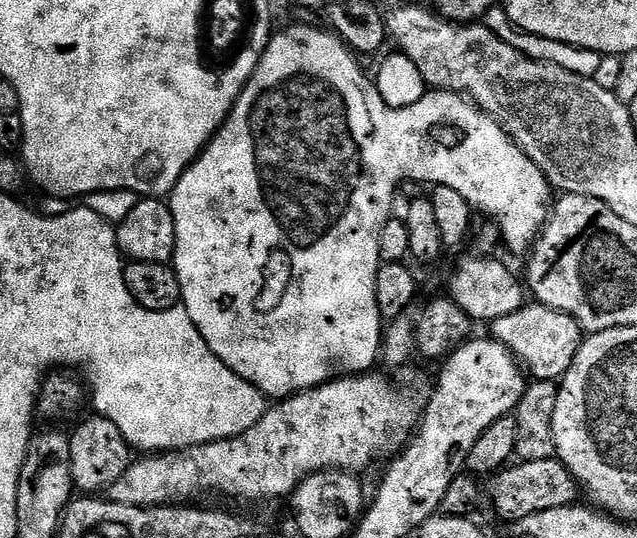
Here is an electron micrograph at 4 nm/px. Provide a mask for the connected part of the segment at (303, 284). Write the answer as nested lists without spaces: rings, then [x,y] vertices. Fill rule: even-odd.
[[[289,26],[286,30],[278,29],[276,33],[270,37],[269,41],[264,43],[261,51],[261,59],[259,64],[253,67],[253,75],[249,77],[249,81],[246,82],[243,89],[241,89],[241,95],[237,97],[237,102],[233,106],[232,112],[229,113],[228,118],[225,120],[225,125],[209,139],[204,150],[197,155],[196,158],[190,162],[189,167],[183,172],[181,179],[175,184],[173,193],[168,195],[167,201],[169,203],[169,210],[173,214],[175,220],[175,252],[173,253],[172,267],[174,272],[177,274],[179,280],[179,288],[181,289],[181,302],[185,307],[185,311],[191,316],[191,320],[195,324],[195,328],[199,328],[199,332],[203,336],[203,340],[211,348],[211,352],[215,352],[215,356],[219,356],[221,362],[227,364],[227,368],[231,368],[239,377],[245,378],[256,388],[261,391],[262,394],[268,396],[273,400],[284,400],[300,391],[311,390],[315,386],[321,386],[325,382],[332,382],[335,378],[344,378],[346,376],[360,376],[366,372],[374,369],[373,365],[378,365],[379,355],[381,353],[381,340],[383,337],[383,319],[379,312],[379,304],[375,304],[375,276],[377,275],[377,269],[381,267],[381,253],[379,252],[379,232],[383,232],[383,224],[387,224],[387,220],[394,213],[393,210],[393,197],[397,194],[397,185],[406,178],[409,182],[429,182],[428,184],[436,184],[438,186],[446,186],[447,188],[455,188],[455,192],[459,192],[459,196],[463,196],[463,200],[467,200],[470,206],[473,207],[474,211],[480,212],[481,210],[485,214],[490,214],[491,217],[497,220],[497,226],[501,229],[501,234],[505,237],[505,242],[514,250],[515,253],[521,254],[530,249],[533,243],[537,241],[539,237],[539,231],[542,226],[545,225],[550,213],[551,213],[551,198],[549,202],[549,193],[551,193],[551,187],[549,179],[546,178],[545,174],[537,165],[535,165],[526,154],[517,147],[517,143],[510,138],[507,131],[500,126],[499,123],[493,119],[492,116],[485,113],[480,106],[474,104],[468,97],[460,94],[455,94],[447,90],[440,88],[434,89],[432,92],[426,92],[418,102],[411,104],[407,108],[391,108],[383,100],[383,96],[379,96],[376,85],[371,81],[367,75],[361,71],[358,55],[354,54],[345,42],[337,37],[336,33],[332,29],[326,28],[326,30],[320,30],[317,26]],[[285,78],[313,78],[313,82],[317,82],[317,90],[333,90],[333,94],[325,94],[325,98],[329,98],[329,106],[325,106],[325,102],[321,102],[321,110],[345,110],[345,114],[333,114],[333,118],[329,118],[329,122],[325,122],[325,126],[329,126],[329,130],[317,130],[317,134],[321,134],[321,138],[313,138],[311,136],[311,128],[313,126],[297,126],[297,130],[301,130],[301,134],[305,134],[305,138],[301,138],[301,142],[297,142],[297,154],[301,154],[301,158],[305,158],[305,162],[309,162],[309,150],[313,150],[313,143],[319,147],[321,153],[325,156],[331,152],[331,155],[337,159],[337,162],[327,162],[327,166],[337,166],[337,170],[347,170],[347,154],[345,153],[345,126],[349,129],[349,134],[353,137],[353,142],[357,145],[357,154],[361,157],[361,178],[354,177],[352,179],[352,186],[357,190],[357,194],[337,194],[337,198],[333,198],[333,194],[325,194],[325,186],[321,186],[321,190],[317,190],[317,186],[313,186],[313,198],[309,198],[309,186],[305,186],[305,178],[301,178],[299,174],[289,174],[289,162],[293,162],[293,158],[289,158],[289,154],[293,154],[293,141],[295,138],[289,138],[289,130],[293,130],[293,126],[289,126],[289,122],[293,122],[293,114],[289,114],[289,110],[285,110],[285,106],[293,106],[293,102],[285,102],[285,98],[293,98],[293,94],[289,94],[289,90],[285,90]]]

